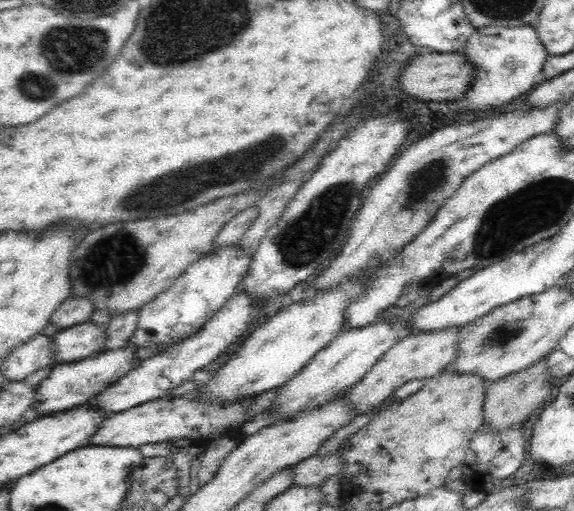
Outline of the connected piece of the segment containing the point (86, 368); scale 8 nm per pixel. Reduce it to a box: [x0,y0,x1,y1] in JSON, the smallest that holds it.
[35,341,142,415]

